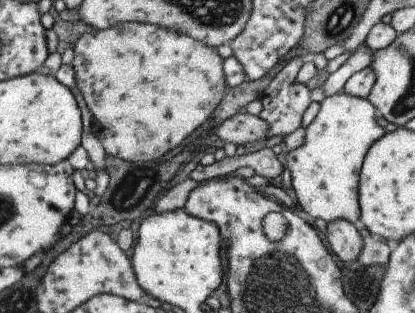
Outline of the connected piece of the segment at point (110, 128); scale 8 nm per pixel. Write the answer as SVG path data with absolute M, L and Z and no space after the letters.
M118 22L110 28L104 30L96 30L92 33L83 33L76 40L73 47L73 58L70 66L74 71L74 84L78 88L78 94L82 96L82 102L85 102L86 110L90 111L93 117L91 132L102 145L104 152L108 156L113 156L123 160L124 162L152 162L159 161L169 154L181 150L182 144L188 138L191 138L195 133L201 131L213 116L213 110L219 105L221 98L227 91L228 87L225 84L224 70L222 70L222 58L218 55L214 48L190 38L190 36L182 36L176 34L172 30L166 28L158 28L158 26L150 26L146 23L138 22Z

